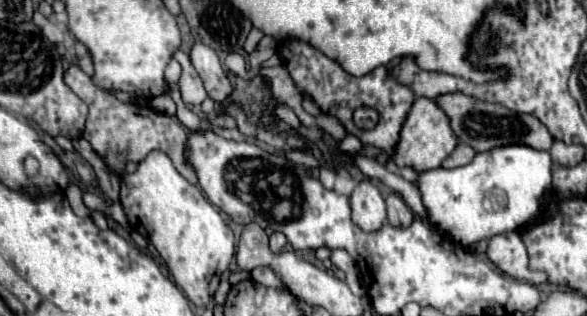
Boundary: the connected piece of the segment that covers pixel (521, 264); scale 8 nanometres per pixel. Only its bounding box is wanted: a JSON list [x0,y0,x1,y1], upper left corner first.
[487,231,547,285]

